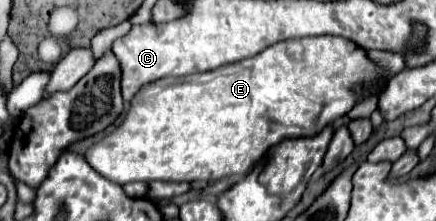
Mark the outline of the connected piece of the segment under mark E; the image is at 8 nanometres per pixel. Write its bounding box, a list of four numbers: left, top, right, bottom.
[84,35,388,185]

